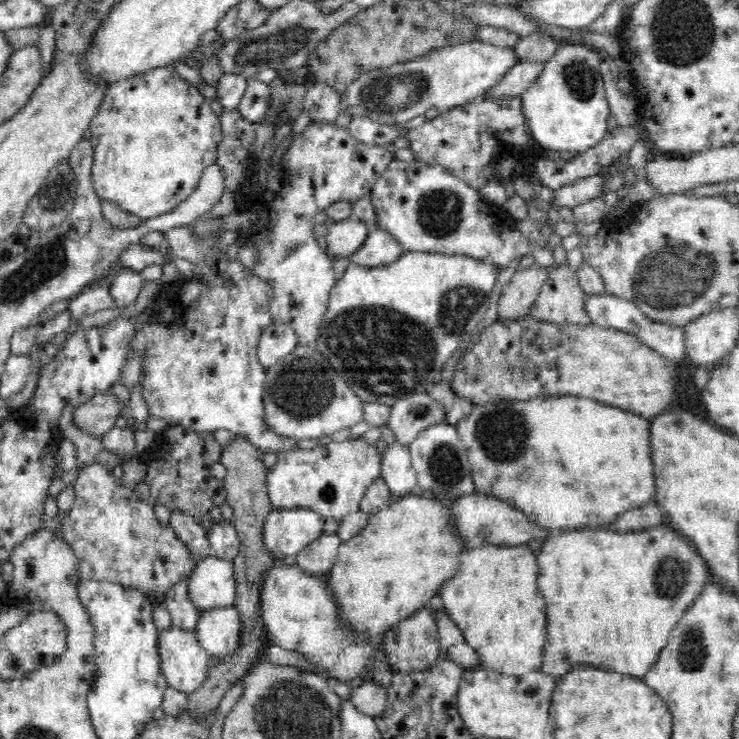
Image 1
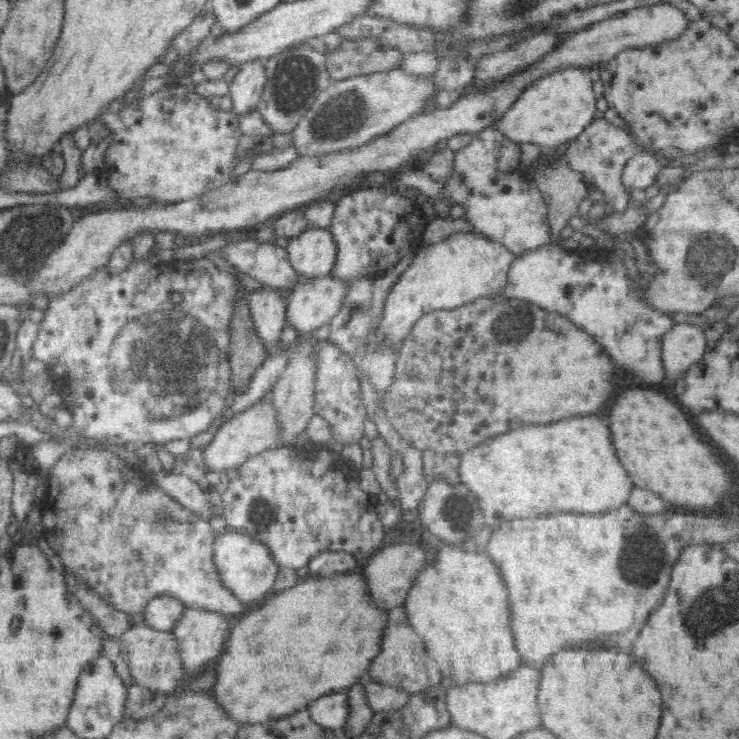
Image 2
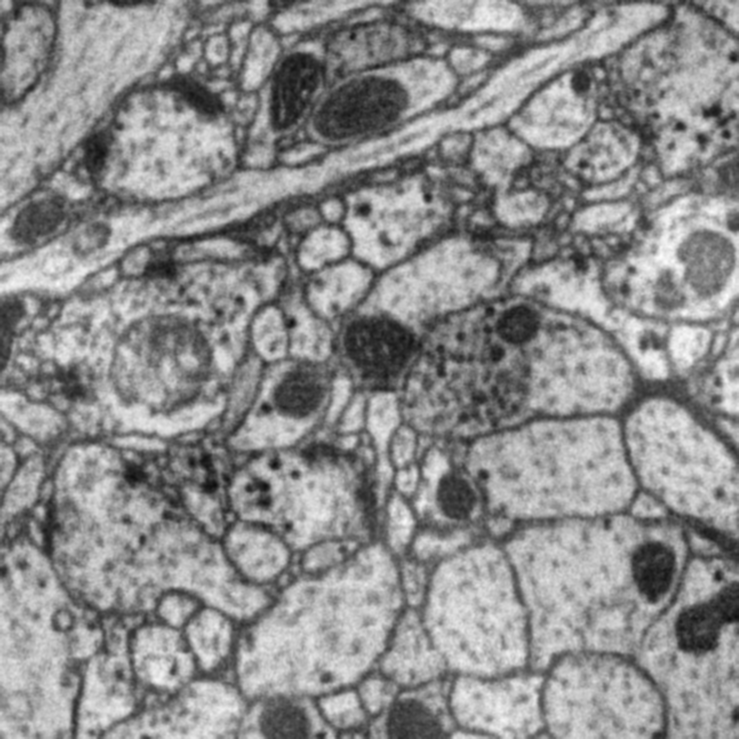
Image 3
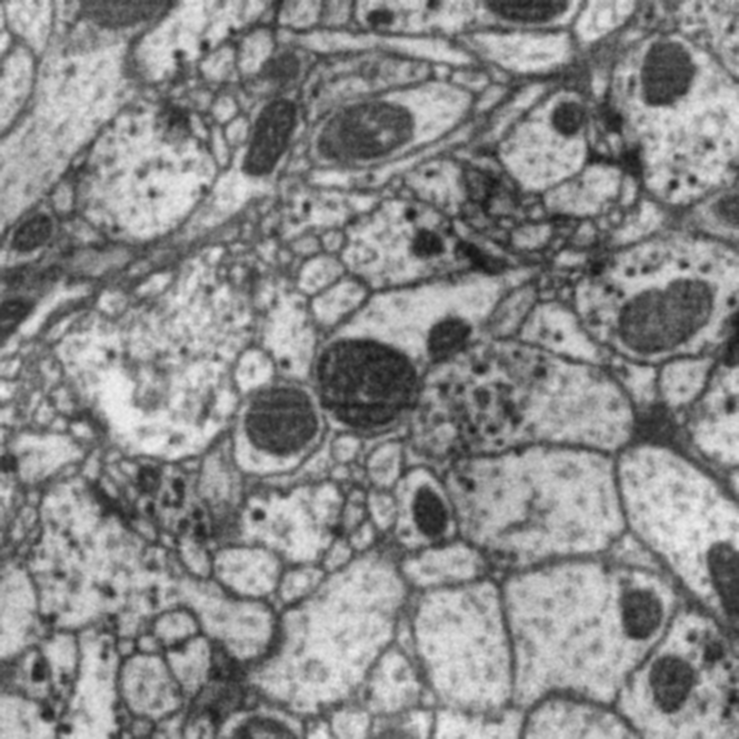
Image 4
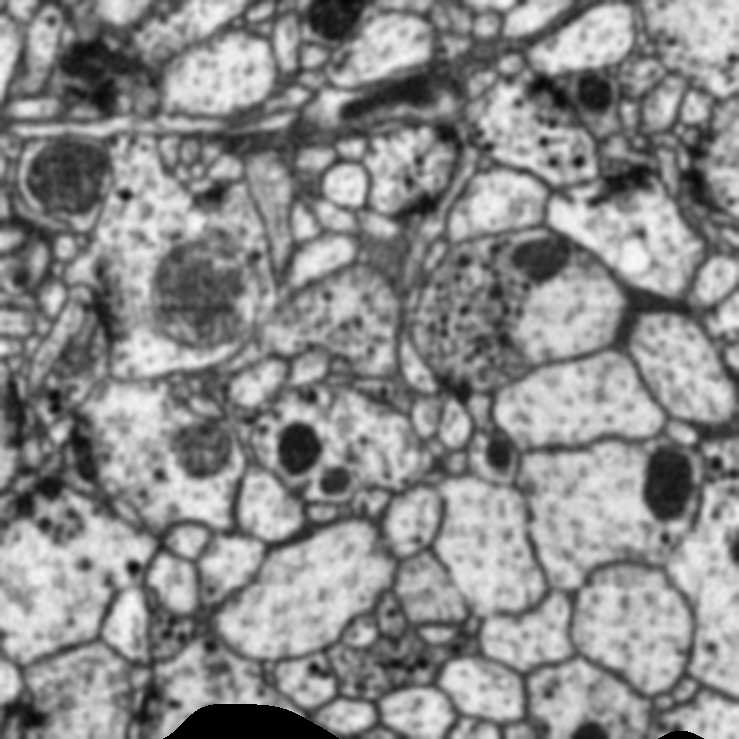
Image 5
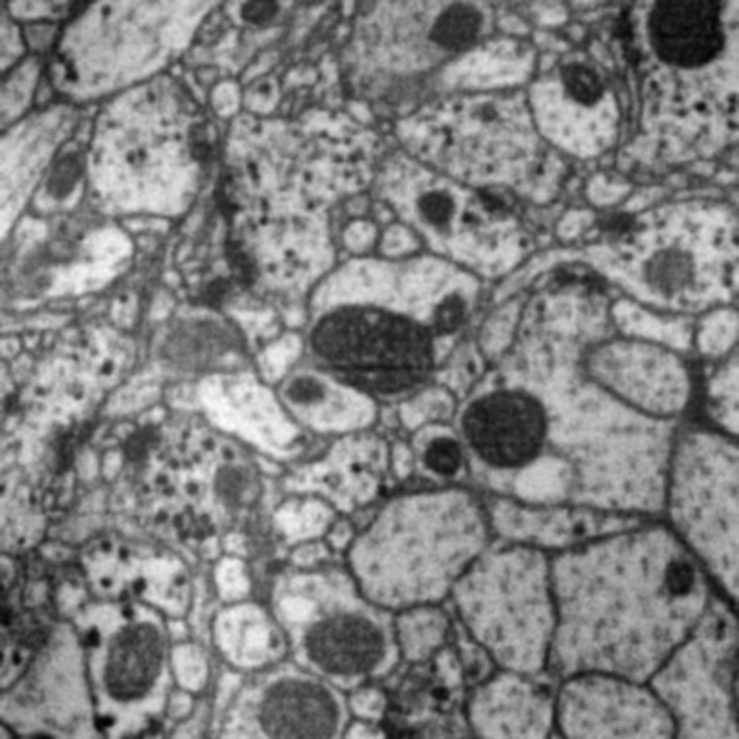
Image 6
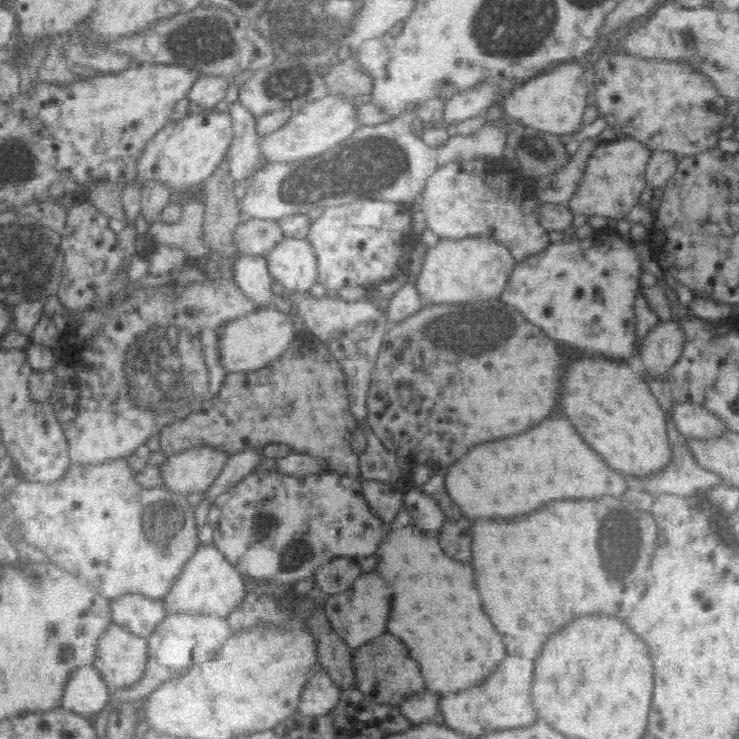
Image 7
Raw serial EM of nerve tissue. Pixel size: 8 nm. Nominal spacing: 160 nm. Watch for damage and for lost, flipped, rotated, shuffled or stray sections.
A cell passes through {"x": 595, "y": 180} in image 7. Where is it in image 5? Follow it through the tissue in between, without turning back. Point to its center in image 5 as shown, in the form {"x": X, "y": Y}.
{"x": 660, "y": 113}

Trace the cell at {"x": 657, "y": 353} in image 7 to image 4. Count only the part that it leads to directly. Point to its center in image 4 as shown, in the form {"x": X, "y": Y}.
{"x": 681, "y": 381}

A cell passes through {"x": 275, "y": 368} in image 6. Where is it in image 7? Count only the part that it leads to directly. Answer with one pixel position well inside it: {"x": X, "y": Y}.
{"x": 251, "y": 273}

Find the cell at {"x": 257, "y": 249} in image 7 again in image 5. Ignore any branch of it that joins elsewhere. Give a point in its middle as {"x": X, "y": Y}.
{"x": 315, "y": 159}

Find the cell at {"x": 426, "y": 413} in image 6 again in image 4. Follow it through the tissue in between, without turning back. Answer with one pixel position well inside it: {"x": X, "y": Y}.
{"x": 385, "y": 466}

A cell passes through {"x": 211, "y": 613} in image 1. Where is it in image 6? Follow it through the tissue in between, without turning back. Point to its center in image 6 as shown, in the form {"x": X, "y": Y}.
{"x": 244, "y": 635}

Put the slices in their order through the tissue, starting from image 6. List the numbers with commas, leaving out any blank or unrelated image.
6, 1, 4, 3, 2, 5, 7

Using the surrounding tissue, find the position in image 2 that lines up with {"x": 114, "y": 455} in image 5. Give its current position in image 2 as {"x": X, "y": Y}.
{"x": 76, "y": 530}

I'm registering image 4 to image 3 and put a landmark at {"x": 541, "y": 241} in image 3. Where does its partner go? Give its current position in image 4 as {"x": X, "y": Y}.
{"x": 525, "y": 277}

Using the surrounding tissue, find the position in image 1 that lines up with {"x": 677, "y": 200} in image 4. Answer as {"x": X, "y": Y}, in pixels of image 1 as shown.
{"x": 691, "y": 162}

